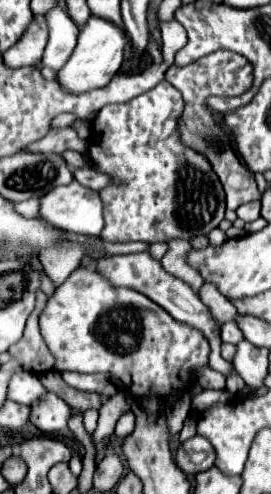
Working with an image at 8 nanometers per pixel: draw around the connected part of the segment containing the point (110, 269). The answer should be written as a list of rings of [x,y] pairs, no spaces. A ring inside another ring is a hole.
[[[141,252],[141,254],[127,254],[127,256],[111,256],[111,260],[103,260],[103,264],[97,264],[97,270],[103,272],[113,284],[119,284],[119,286],[129,286],[129,288],[135,288],[137,292],[145,294],[147,298],[151,298],[153,302],[157,302],[159,306],[163,306],[177,322],[183,322],[195,330],[199,330],[211,344],[211,356],[209,356],[209,364],[213,370],[221,372],[223,376],[229,376],[229,372],[233,372],[233,366],[231,362],[223,360],[219,356],[219,350],[221,350],[221,338],[219,338],[219,324],[217,320],[213,318],[213,314],[209,312],[209,308],[199,300],[197,292],[185,284],[183,280],[167,274],[161,266],[159,260],[155,260],[149,252]]]

